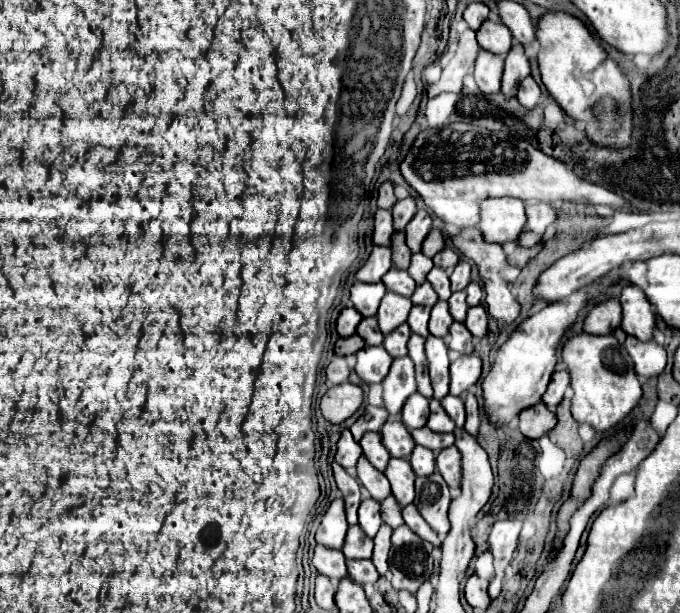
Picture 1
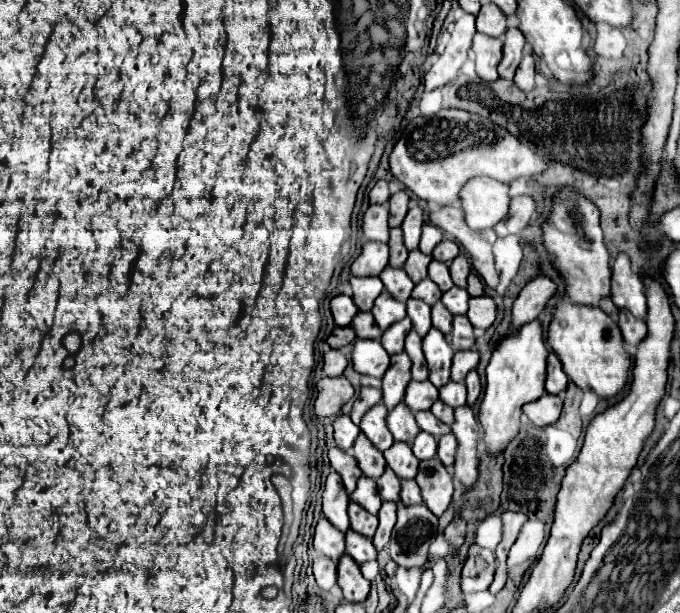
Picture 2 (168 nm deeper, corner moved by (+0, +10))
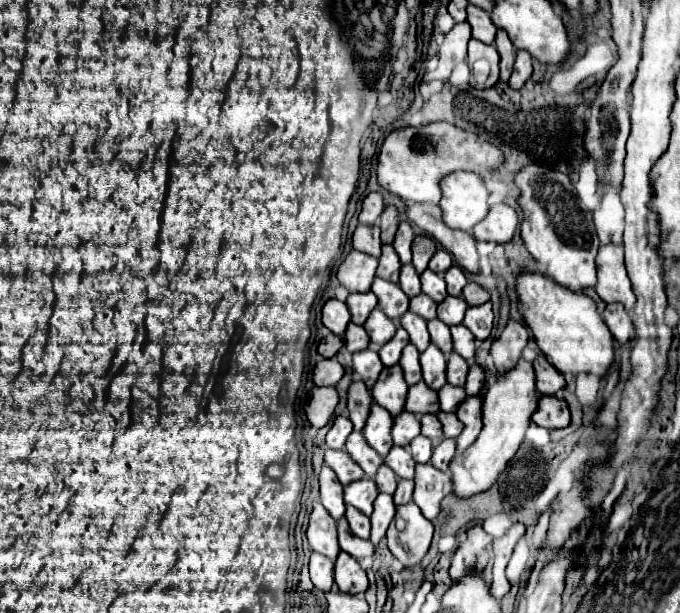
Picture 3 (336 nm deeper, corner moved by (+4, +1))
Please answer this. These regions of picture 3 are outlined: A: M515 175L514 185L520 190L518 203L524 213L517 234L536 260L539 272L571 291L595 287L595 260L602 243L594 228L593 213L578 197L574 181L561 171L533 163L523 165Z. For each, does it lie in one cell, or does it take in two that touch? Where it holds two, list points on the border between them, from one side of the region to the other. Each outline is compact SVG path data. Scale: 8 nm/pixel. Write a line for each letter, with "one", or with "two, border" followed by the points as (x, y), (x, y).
A: one

